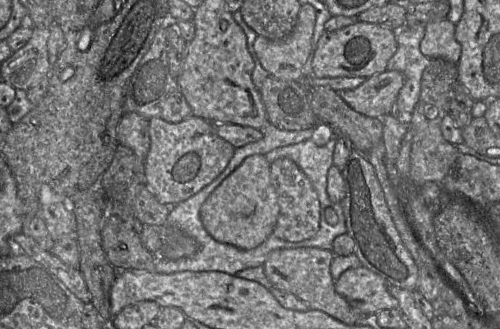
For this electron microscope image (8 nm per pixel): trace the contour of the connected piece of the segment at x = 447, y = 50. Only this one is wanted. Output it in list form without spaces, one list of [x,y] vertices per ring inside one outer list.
[[[447,18],[428,22],[420,49],[429,58],[442,58],[457,64],[462,48],[455,38],[455,24]]]

